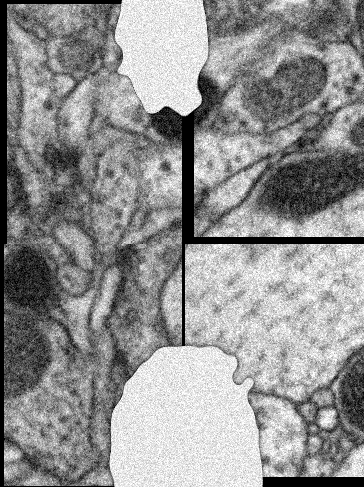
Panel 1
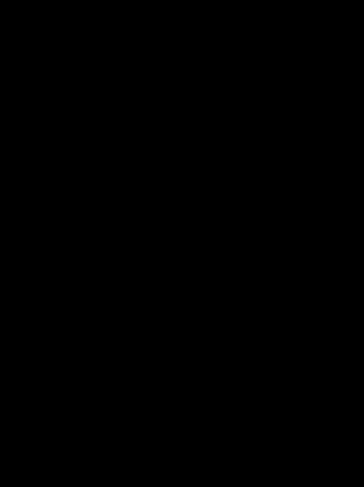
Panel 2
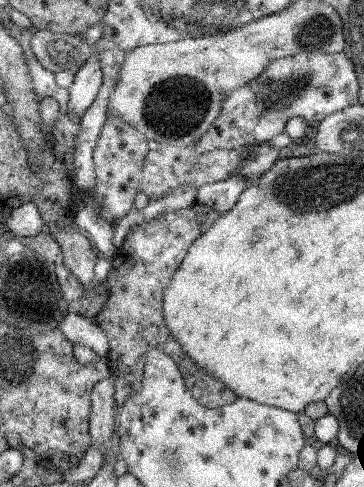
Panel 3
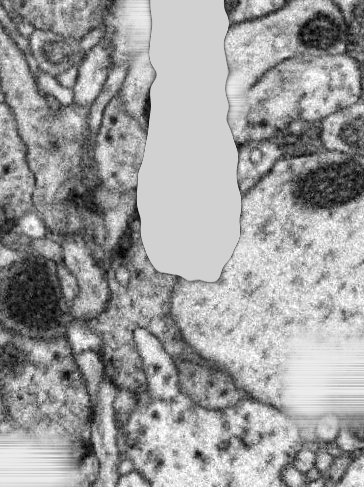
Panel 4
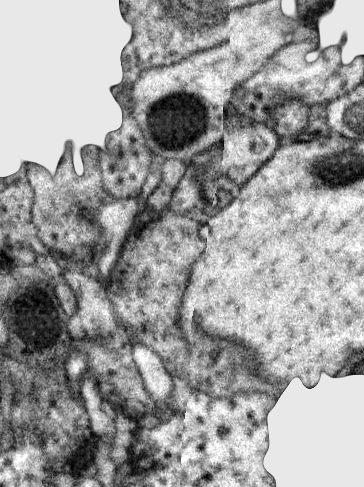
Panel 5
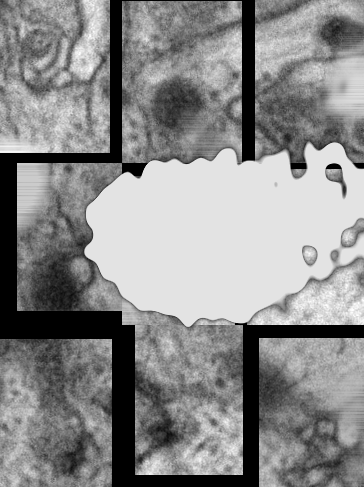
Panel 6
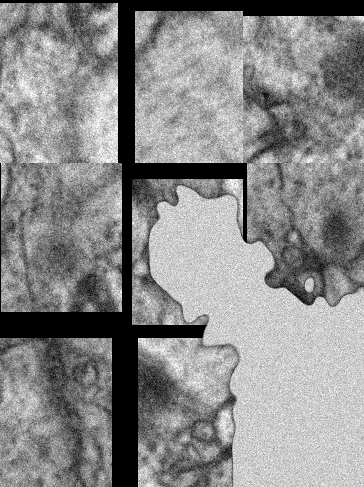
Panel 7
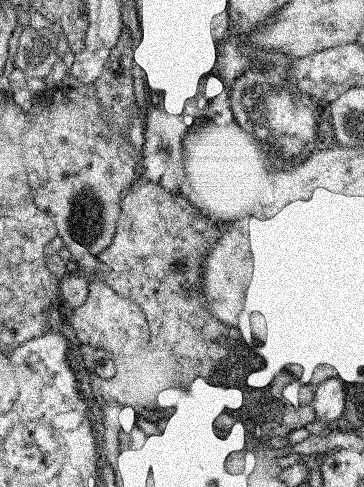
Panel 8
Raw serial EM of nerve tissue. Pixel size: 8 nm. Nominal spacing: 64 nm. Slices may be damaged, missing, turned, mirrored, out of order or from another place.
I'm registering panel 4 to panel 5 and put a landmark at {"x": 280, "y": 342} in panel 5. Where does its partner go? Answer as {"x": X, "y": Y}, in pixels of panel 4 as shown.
{"x": 279, "y": 357}

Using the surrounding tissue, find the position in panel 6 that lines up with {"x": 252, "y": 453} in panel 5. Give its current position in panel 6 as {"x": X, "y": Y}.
{"x": 267, "y": 481}

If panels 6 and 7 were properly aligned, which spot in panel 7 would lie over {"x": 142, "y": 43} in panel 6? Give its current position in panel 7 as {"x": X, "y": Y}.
{"x": 22, "y": 192}

